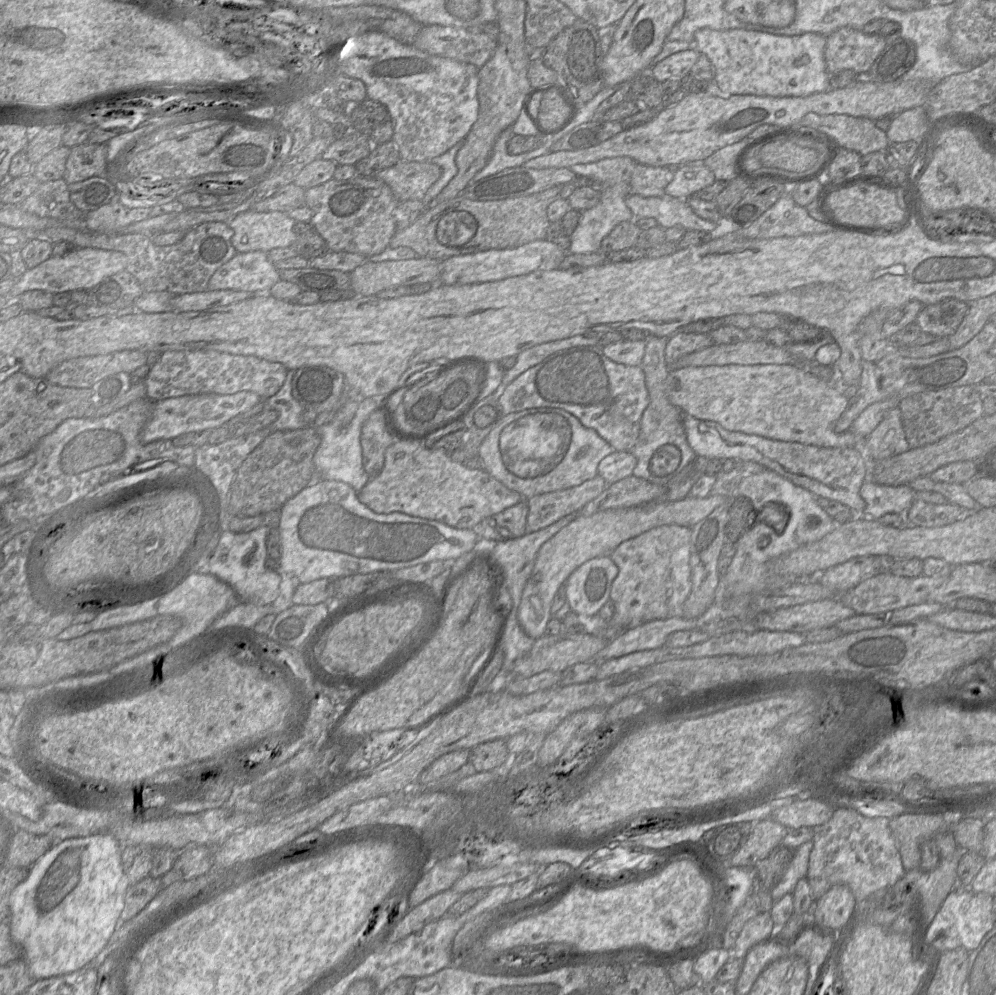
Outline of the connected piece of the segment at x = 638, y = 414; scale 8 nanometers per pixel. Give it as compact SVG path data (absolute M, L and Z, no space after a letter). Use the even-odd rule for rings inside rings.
M576 346L558 351L513 380L499 397L504 415L530 408L553 407L575 416L583 426L596 431L615 451L630 451L636 445L640 420L650 398L645 373L640 366L626 366L608 359L600 346Z

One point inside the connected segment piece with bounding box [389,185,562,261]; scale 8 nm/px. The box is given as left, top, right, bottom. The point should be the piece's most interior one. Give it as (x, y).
(458, 226)

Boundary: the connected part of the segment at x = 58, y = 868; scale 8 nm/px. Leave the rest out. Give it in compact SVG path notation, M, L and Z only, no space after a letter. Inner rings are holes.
M110 832L56 841L33 863L28 877L12 890L10 935L21 948L21 958L33 979L79 970L105 947L131 885L121 862L122 847Z

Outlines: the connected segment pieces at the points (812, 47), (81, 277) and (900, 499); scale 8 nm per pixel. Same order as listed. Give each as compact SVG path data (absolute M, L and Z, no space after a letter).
M701 28L694 33L693 47L696 48L701 54L705 54L712 65L714 66L714 82L718 86L719 96L731 96L731 95L756 95L756 96L773 96L773 97L785 97L785 96L808 96L814 93L826 92L830 90L829 73L826 69L825 62L825 47L826 37L819 33L808 32L802 35L786 36L776 35L767 32L749 30L749 29L731 29L731 30L713 30L710 28Z
M73 248L62 256L51 256L34 268L27 269L12 287L9 300L17 299L29 290L41 290L57 294L76 290L91 289L104 278L123 271L127 267L127 256L119 251L99 248Z
M871 477L862 484L860 495L866 503L864 515L876 520L888 513L906 514L915 499L915 491L909 484L880 485Z

